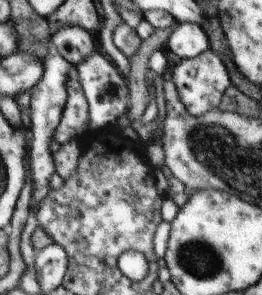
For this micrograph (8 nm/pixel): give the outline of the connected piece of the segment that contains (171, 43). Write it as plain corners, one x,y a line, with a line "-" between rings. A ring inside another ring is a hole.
179,23
174,28
168,37
166,50
174,52
181,59
194,58
210,48
208,35
199,24

